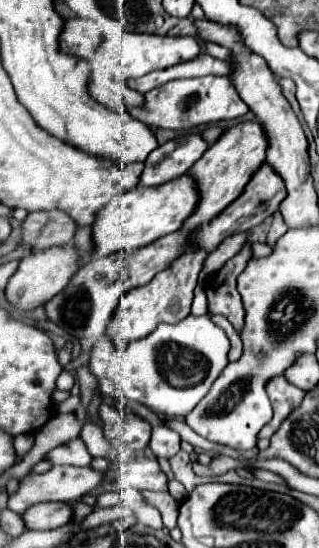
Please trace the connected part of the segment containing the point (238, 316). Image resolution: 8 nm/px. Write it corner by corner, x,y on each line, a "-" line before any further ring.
245,245
233,259
229,259
209,281
207,281
207,299
209,299
209,313
225,315
231,325
239,331
243,325
243,303
237,291
237,277
245,269
251,257
249,245

